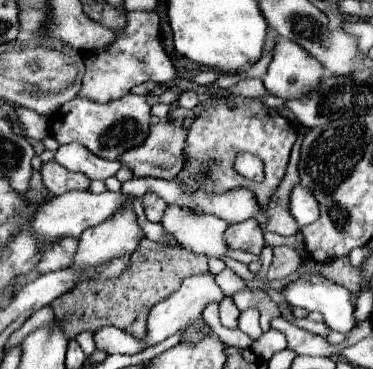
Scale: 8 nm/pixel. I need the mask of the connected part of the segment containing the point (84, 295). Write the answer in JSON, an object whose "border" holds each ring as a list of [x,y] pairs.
{"border":[[[149,239],[141,241],[141,247],[131,255],[131,267],[113,283],[113,281],[83,281],[75,289],[67,291],[65,295],[57,297],[51,303],[55,317],[63,321],[63,333],[68,340],[84,331],[95,333],[101,327],[115,325],[125,333],[141,339],[145,337],[147,329],[147,313],[151,307],[171,293],[175,293],[183,279],[189,275],[205,273],[207,271],[207,257],[195,255],[185,249],[171,249],[161,247]]]}

